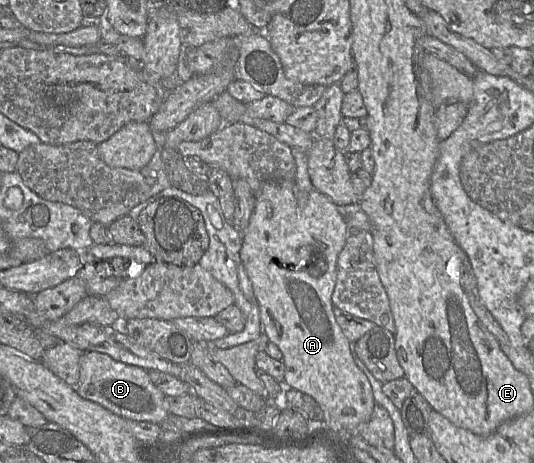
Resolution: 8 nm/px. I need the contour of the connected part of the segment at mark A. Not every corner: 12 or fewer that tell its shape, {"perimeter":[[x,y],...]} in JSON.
{"perimeter":[[268,180],[240,256],[283,386],[357,433],[376,402],[333,311],[347,222]]}

